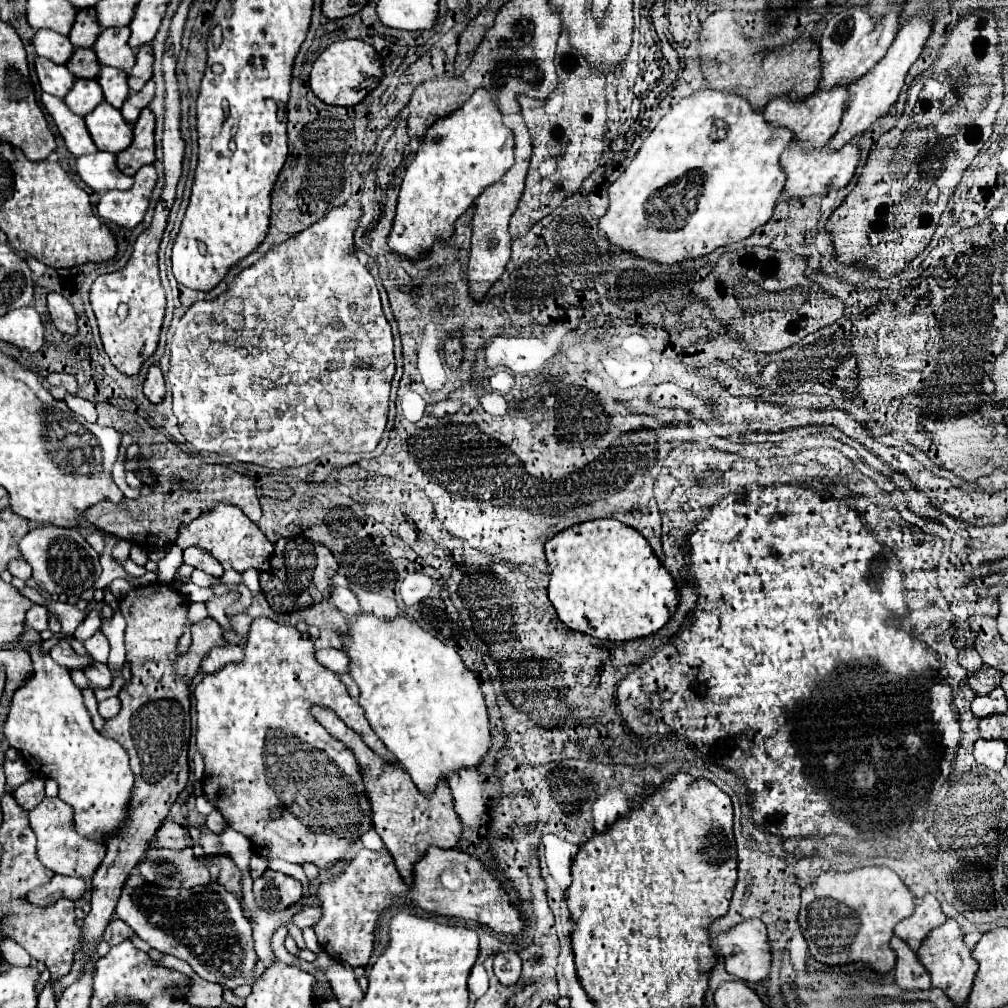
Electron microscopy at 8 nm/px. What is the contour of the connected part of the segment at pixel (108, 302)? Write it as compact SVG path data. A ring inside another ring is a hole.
M138 242L138 250L142 256L130 256L122 270L98 276L90 288L90 304L98 320L104 350L112 364L128 376L138 374L144 360L156 350L166 308L166 296L158 276L158 246L156 250L152 246L142 250L142 242Z

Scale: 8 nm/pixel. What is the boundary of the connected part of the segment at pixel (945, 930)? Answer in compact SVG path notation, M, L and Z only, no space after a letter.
M954 918L946 920L942 926L934 928L934 932L930 932L930 936L926 936L926 940L922 942L922 948L918 948L918 958L926 966L930 978L932 978L932 986L942 988L944 994L948 998L952 998L956 1004L960 1004L968 998L968 994L972 990L974 974L978 970L978 962L972 958L972 950L964 942L964 932Z

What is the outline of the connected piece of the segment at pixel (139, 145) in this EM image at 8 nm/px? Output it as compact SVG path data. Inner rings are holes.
M144 108L134 124L134 138L130 148L116 154L118 170L126 176L134 176L138 168L154 162L154 114Z

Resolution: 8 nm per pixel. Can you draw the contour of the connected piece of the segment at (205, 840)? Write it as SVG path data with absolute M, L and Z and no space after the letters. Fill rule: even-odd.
M202 832L202 846L204 846L204 852L210 854L210 856L216 856L218 850L218 834L212 834L212 832Z

